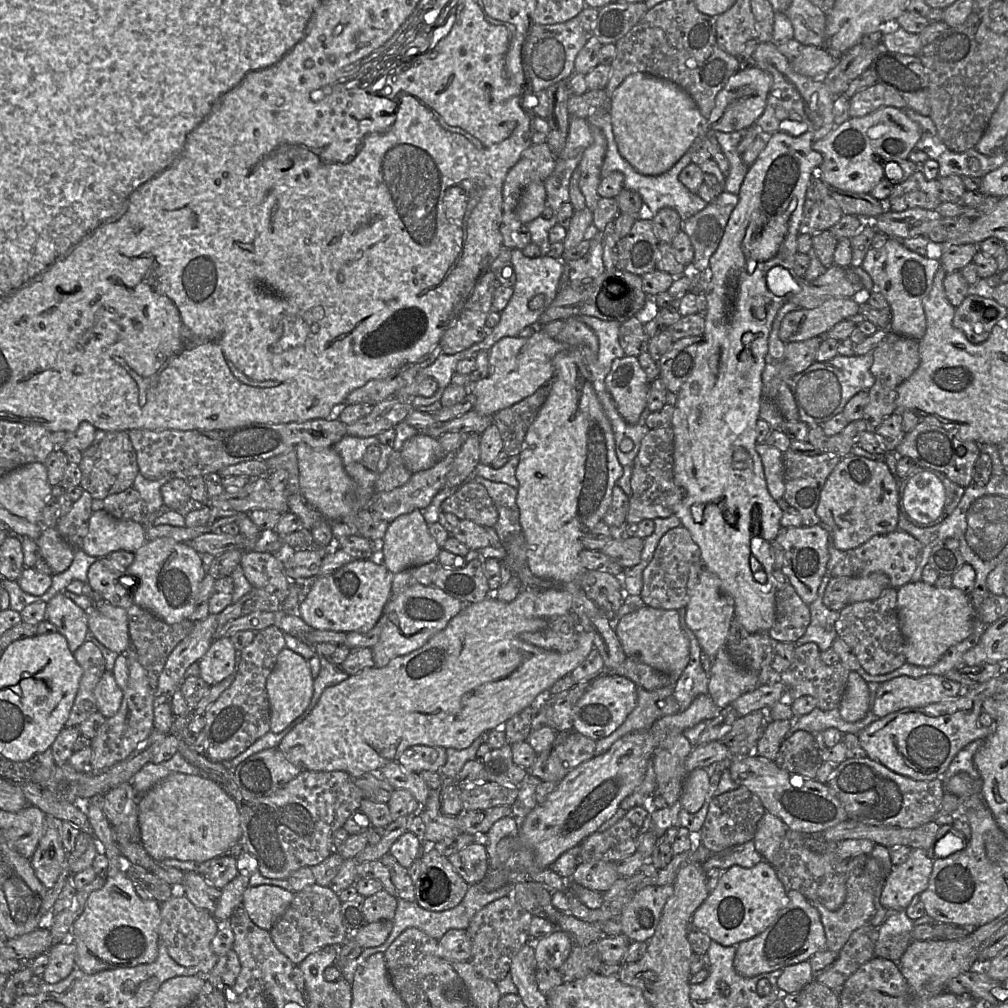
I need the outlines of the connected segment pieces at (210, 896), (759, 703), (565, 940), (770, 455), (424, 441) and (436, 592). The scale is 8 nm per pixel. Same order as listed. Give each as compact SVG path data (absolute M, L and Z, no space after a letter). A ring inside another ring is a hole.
M185 872L178 889L196 908L204 909L210 914L215 911L221 896L221 889L215 888L203 875L195 872Z
M777 679L742 694L731 705L737 711L739 717L743 717L757 710L767 711L776 702L779 702L785 694L785 685L780 679Z
M556 928L553 933L534 941L537 969L559 969L569 957L574 944L571 937Z
M757 443L756 451L761 457L767 489L775 501L785 492L783 453L766 443Z
M422 433L407 439L399 451L403 464L413 474L433 467L443 458L438 439Z
M415 584L404 589L397 596L390 597L378 620L381 629L378 642L371 647L374 667L383 667L393 658L406 655L422 647L433 635L442 630L449 620L457 615L464 606L463 602L433 585Z

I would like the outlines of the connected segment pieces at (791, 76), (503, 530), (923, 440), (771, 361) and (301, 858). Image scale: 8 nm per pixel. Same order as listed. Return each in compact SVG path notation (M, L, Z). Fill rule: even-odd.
M773 41L759 43L752 57L757 68L768 72L772 77L772 85L767 97L767 104L762 116L756 121L761 132L772 135L785 132L792 136L800 136L812 123L812 140L817 141L828 135L836 126L834 123L834 96L828 90L824 80L813 79L797 73L791 61L782 55Z
M475 477L474 481L482 484L488 491L498 512L498 520L494 529L502 545L512 534L520 533L519 510L516 504L517 489L512 486L493 482L482 477Z
M920 421L895 449L898 457L907 456L916 465L936 470L947 476L952 482L966 488L973 483L974 467L981 451L980 445L972 441L956 438L951 432L941 427Z
M786 302L777 312L772 324L772 330L768 339L768 352L765 358L765 368L762 372L762 383L764 387L764 396L766 385L778 374L784 361L785 343L779 338L779 330L785 315L799 309L793 302Z
M178 734L178 752L193 766L199 768L208 778L219 784L235 801L242 829L241 843L244 851L252 854L258 862L258 871L270 879L287 879L293 872L301 867L312 867L326 859L333 849L333 834L343 827L346 820L357 811L363 799L362 791L355 785L352 777L344 771L309 771L303 769L292 781L284 785L270 796L255 797L242 791L237 785L234 772L227 769L222 763L198 754L189 747Z

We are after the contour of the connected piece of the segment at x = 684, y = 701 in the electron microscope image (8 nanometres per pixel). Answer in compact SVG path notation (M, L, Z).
M681 608L678 611L681 629L690 642L689 662L679 679L675 682L673 693L680 711L684 711L697 696L708 693L709 676L700 660L702 650L699 642L694 633L686 626L686 609Z

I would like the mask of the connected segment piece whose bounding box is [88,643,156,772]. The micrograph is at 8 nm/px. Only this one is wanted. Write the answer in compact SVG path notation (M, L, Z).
M130 646L125 653L128 667L128 682L117 713L105 720L97 735L91 739L92 758L88 770L102 771L117 762L125 760L154 730L155 692L151 688L145 669L139 663L137 653Z

